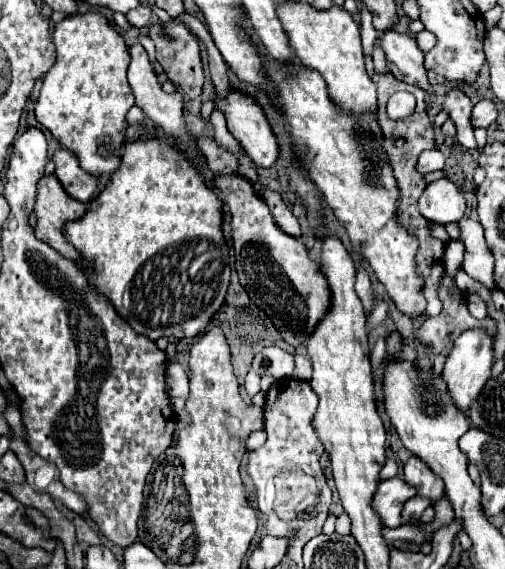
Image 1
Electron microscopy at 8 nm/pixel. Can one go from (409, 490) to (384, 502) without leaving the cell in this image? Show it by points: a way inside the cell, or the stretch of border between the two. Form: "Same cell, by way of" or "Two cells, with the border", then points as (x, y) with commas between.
Same cell, by way of (396, 492)

